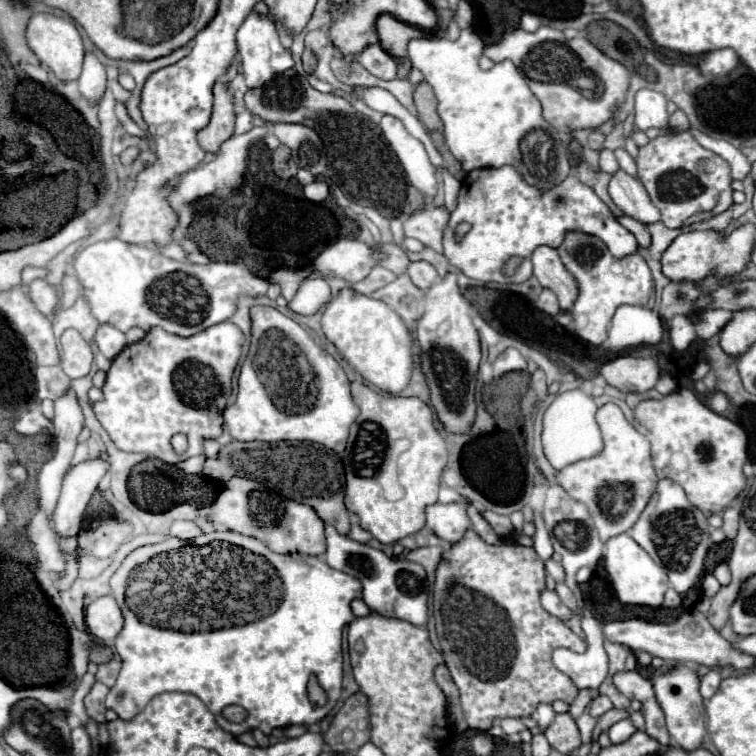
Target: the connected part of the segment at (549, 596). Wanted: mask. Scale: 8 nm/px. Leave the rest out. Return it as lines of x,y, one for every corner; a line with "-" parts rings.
543,589
543,591
541,591
541,605
543,605
551,615
555,615
555,617
559,617
559,619
563,619
563,621
567,621
567,619
571,617
571,611
569,611
565,605
561,605
561,599
559,599
557,593
551,591
551,589

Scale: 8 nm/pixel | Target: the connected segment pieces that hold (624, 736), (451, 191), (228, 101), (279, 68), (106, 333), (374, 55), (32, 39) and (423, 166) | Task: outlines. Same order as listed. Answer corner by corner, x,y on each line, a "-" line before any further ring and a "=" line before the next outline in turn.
619,721
609,729
609,733
611,733
611,743
623,743
635,733
635,727
631,721
=
443,169
443,179
445,179
445,185
443,185
443,189
445,189
445,209
449,209
449,213
451,213
457,207
457,195
459,195
461,183
455,181
455,177
447,169
=
217,81
213,87
213,95
215,95
215,103
213,103
211,121
205,129
197,133
199,145
209,153
217,153
221,143
227,141
235,129
235,105
229,87
223,81
=
255,11
249,13
249,17
241,25
241,29
237,31
237,47
239,47
239,55
241,55
245,83
247,83
249,89
261,87
269,79
273,79
275,75
279,75
279,73
283,73
283,71
287,71
287,69
293,67
291,53
283,49
283,45
279,41
279,35
275,31
275,23
271,19
263,19
=
99,325
95,333
95,343
107,359
113,359
127,345
127,337
113,325
=
369,49
369,55
357,55
355,61
361,63
373,75
389,79
389,81
395,79
397,75
397,61
389,57
383,49
=
37,13
29,19
27,25
27,45
33,49
41,65
45,65
59,81
75,81
81,75
83,65
83,41
79,31
75,29
73,21
51,15
51,13
=
383,115
379,127
399,157
409,183
417,187
425,197
433,197
437,193
437,169
431,165
423,143
415,139
399,119
391,115

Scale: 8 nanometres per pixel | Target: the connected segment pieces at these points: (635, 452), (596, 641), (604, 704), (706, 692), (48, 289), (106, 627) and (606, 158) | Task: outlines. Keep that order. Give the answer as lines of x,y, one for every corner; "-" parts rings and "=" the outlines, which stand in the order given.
603,405
597,411
597,423
605,441
603,453
561,469
555,477
555,483
559,483
573,499
589,507
601,541
607,541
609,537
625,533
635,525
641,511
649,503
659,477
651,465
649,441
637,433
637,429
623,417
617,405
=
583,609
579,621
589,643
587,651
573,653
569,649
557,649
553,653
553,663
575,683
579,691
597,689
607,677
607,653
603,649
603,633
597,619
587,609
=
597,695
591,703
589,703
589,713
593,717
601,717
605,711
609,711
613,707
613,703
609,701
607,695
=
711,669
709,673
705,673
701,677
701,685
699,685
699,693
703,695
703,699
709,699
719,689
719,683
721,683
721,671
719,669
=
35,279
27,289
29,289
31,301
39,309
39,313
49,315
55,309
55,305
57,305
57,291
45,279
=
99,597
85,607
87,633
107,647
113,647
115,637
123,629
123,615
113,597
=
601,149
599,155
601,155
601,159
599,159
599,169
601,169
601,171
605,171
605,173
615,173
615,171
619,169
613,151
609,151
609,149

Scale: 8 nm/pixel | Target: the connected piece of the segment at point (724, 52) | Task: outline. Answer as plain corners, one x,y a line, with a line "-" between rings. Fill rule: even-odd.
717,49
705,57
705,61
701,63
701,71
713,77
727,75
737,63
739,63
739,57
733,49

